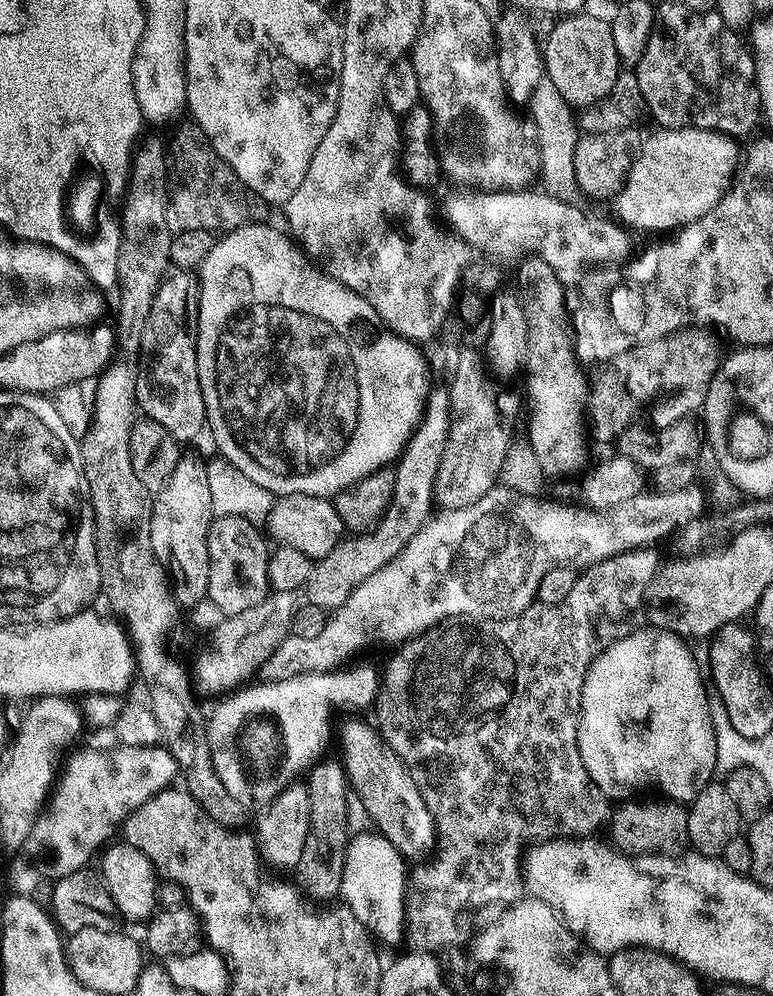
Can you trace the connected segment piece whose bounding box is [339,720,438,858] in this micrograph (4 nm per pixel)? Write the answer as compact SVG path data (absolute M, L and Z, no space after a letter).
M348 720L340 728L340 752L344 761L344 773L348 776L351 791L362 798L362 806L366 806L366 814L370 814L375 831L393 844L405 858L420 856L423 852L431 853L438 844L438 833L430 810L426 810L426 802L422 802L422 794L418 786L414 786L414 778L406 770L406 766L396 757L393 748L384 743L384 737L375 727L372 728L364 720Z

